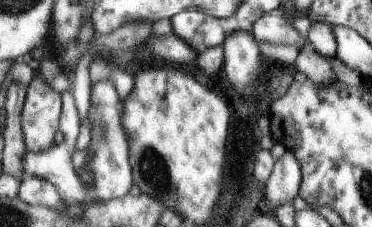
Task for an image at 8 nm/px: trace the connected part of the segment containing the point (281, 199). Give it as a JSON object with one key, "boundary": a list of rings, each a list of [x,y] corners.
{"boundary":[[[288,151],[275,161],[272,176],[265,183],[266,198],[275,208],[293,202],[303,180],[302,165],[294,152]]]}

